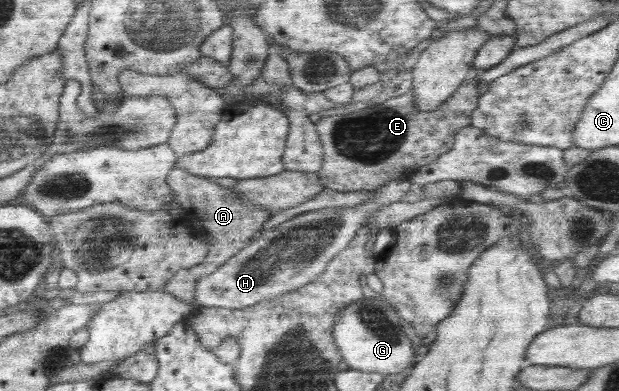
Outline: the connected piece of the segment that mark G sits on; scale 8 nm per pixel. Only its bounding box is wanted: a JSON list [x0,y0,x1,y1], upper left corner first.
[334,293,416,373]

